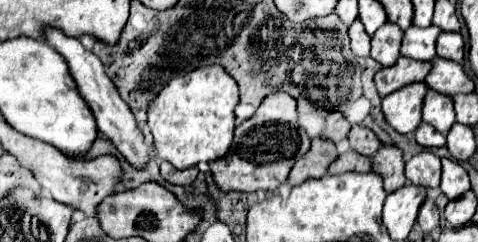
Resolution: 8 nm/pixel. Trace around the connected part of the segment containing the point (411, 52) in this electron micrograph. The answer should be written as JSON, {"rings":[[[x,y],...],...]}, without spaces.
{"rings":[[[436,25],[430,27],[408,27],[404,31],[404,39],[402,39],[402,49],[400,53],[410,57],[410,59],[418,59],[418,61],[432,61],[436,57],[436,37],[442,31],[436,29]]]}

